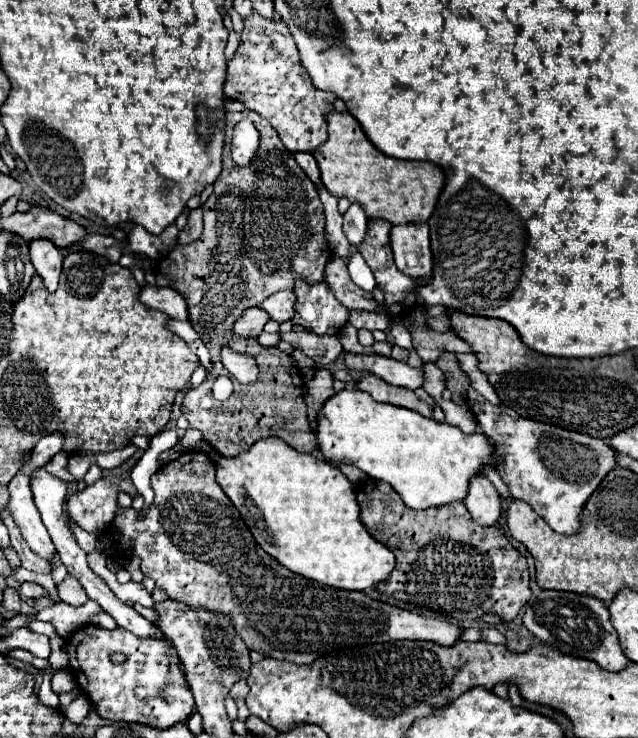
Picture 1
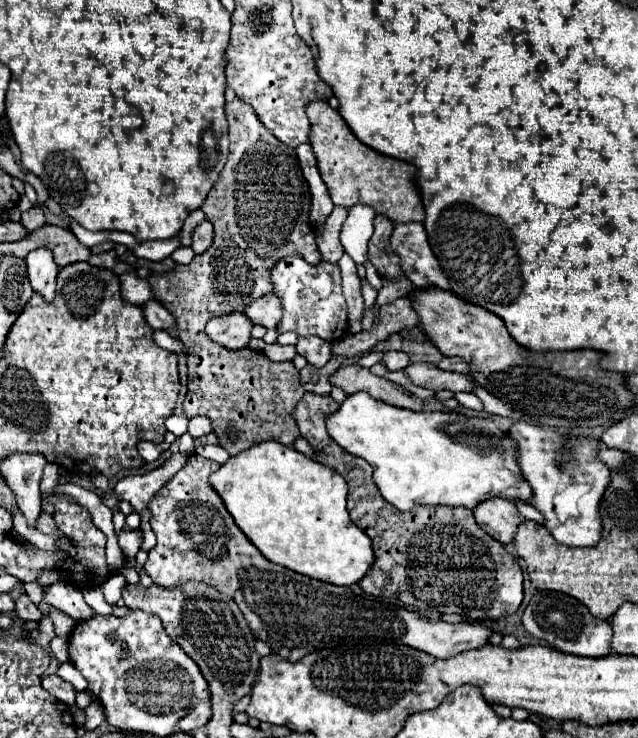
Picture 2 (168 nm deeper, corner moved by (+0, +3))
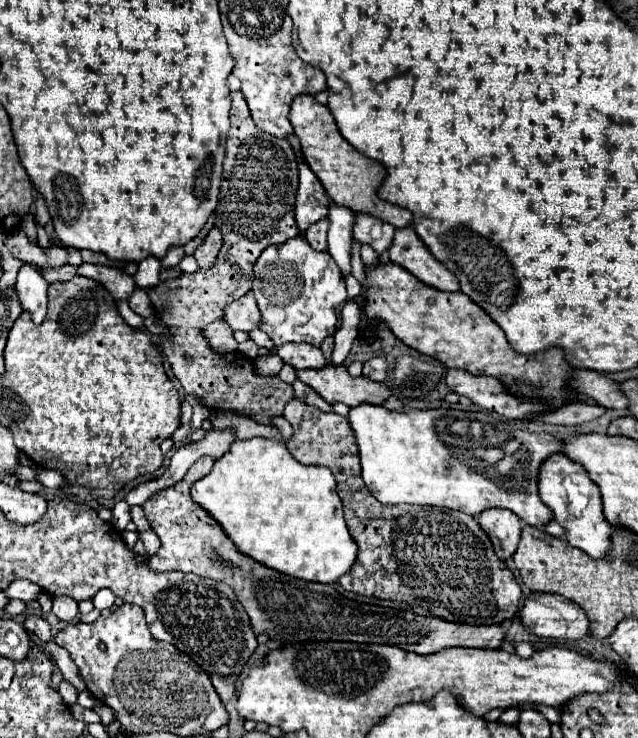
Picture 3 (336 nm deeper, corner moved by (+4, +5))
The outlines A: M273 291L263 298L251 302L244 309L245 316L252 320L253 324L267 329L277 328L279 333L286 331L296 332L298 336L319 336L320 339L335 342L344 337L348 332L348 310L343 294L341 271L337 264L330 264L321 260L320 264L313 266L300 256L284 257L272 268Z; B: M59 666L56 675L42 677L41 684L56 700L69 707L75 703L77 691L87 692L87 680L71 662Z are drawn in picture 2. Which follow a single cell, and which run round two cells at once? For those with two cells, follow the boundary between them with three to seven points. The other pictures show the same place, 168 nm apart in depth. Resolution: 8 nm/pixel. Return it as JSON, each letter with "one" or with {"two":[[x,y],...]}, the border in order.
{"A":{"two":[[273,290],[279,298],[282,309],[277,327]]},"B":{"two":[[56,675],[65,679],[77,690]]}}

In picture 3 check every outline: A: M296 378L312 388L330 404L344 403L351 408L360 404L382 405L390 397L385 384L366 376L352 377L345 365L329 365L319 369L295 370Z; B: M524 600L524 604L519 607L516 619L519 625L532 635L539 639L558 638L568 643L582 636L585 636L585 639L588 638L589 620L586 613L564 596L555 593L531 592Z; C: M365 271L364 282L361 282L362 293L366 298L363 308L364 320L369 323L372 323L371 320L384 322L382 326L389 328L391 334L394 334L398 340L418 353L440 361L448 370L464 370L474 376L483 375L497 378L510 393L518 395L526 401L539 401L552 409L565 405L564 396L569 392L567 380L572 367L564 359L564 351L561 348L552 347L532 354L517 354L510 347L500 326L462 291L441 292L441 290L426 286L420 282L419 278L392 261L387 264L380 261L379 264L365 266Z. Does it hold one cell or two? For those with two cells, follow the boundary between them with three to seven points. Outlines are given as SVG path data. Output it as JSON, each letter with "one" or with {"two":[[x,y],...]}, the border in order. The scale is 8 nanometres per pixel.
{"A":"one","B":"one","C":"one"}

